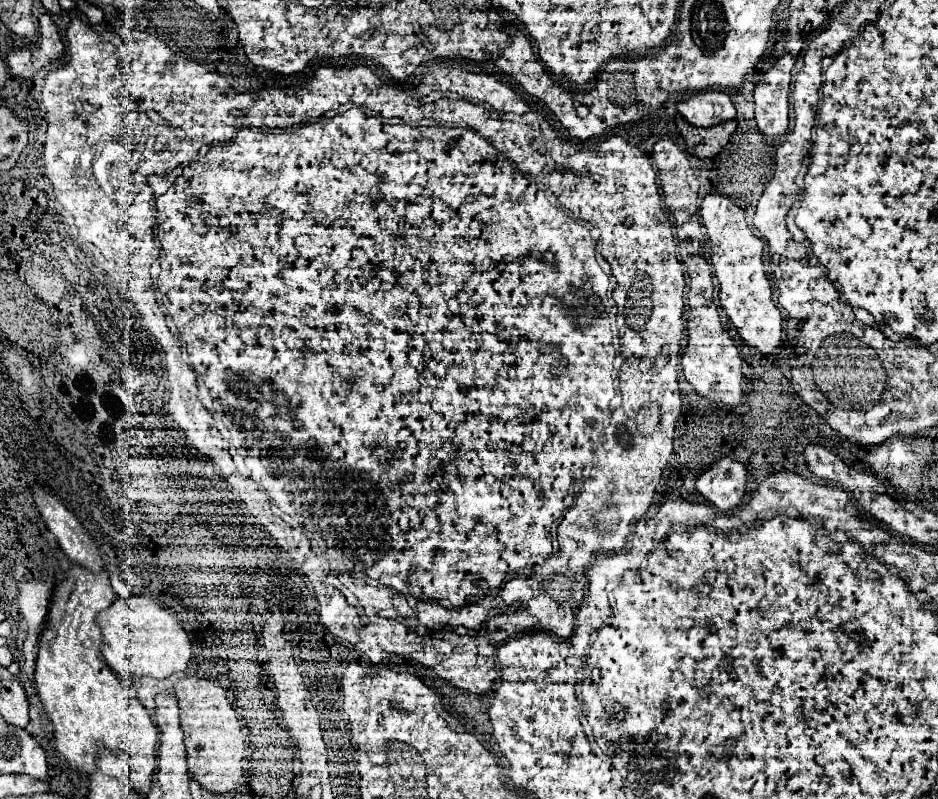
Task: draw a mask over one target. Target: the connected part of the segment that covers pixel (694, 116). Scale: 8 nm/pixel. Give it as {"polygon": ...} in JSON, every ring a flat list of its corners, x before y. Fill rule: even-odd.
{"polygon":[[720,91,692,95,690,99,678,103,678,111,694,127,714,127,736,117,730,97]]}

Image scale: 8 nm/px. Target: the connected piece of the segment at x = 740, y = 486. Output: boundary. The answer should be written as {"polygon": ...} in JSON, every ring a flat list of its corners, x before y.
{"polygon":[[720,459,704,471,696,487,720,511,732,511,740,505,748,483,748,471,734,459]]}

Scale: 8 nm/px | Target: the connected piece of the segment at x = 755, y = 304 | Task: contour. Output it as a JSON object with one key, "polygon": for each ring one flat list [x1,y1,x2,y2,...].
{"polygon":[[706,195,700,207,700,215,710,239,710,263,714,265,714,275,720,283,720,307,726,311,740,339,748,347,756,349,762,357,768,357,780,347,782,315,772,303,770,281,764,273,764,243,748,227,744,209,724,195]]}

